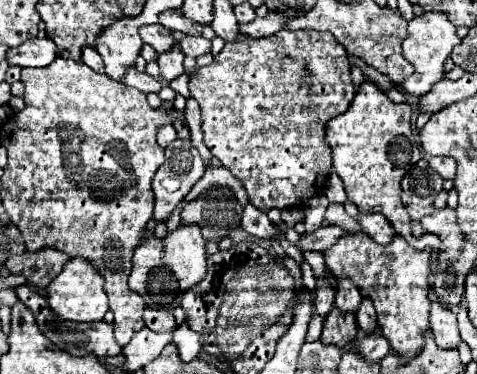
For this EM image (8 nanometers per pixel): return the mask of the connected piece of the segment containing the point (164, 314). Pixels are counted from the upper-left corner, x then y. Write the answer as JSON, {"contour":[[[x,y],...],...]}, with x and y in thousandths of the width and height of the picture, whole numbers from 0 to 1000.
{"contour":[[[304,826],[300,837],[304,869],[325,885],[325,890],[346,890],[346,885],[363,885],[371,874],[367,848],[358,832],[329,832],[329,826]]]}

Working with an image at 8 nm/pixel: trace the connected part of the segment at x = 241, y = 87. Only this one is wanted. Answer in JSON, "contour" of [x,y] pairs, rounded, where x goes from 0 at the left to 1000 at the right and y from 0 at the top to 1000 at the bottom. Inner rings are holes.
{"contour":[[[589,78],[577,94],[564,94],[556,104],[522,104],[522,94],[497,94],[488,115],[472,115],[468,136],[447,152],[447,168],[434,179],[417,179],[400,211],[396,211],[396,243],[400,259],[413,265],[421,281],[421,318],[426,318],[426,361],[430,361],[430,388],[442,404],[447,420],[455,420],[468,447],[476,447],[518,505],[522,537],[543,559],[543,564],[564,564],[564,559],[597,559],[597,553],[635,553],[652,527],[673,521],[681,484],[698,452],[698,420],[694,420],[694,393],[681,382],[681,329],[715,302],[727,297],[732,275],[740,270],[744,254],[744,227],[736,217],[736,168],[727,158],[727,136],[706,120],[698,94],[690,88],[669,88],[669,83],[648,83],[648,78]]]}

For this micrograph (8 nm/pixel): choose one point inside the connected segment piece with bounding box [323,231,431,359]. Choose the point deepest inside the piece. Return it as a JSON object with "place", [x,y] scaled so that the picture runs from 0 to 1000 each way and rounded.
{"place":[830,738]}

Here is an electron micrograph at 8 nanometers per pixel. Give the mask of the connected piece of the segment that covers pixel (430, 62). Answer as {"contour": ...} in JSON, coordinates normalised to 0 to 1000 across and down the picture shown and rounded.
{"contour":[[[891,29],[883,45],[866,45],[857,56],[857,94],[845,110],[845,147],[870,179],[866,201],[845,217],[845,238],[862,254],[891,254],[904,233],[929,211],[929,168],[941,152],[945,131],[966,115],[966,99],[954,83],[954,67],[925,29]]]}

